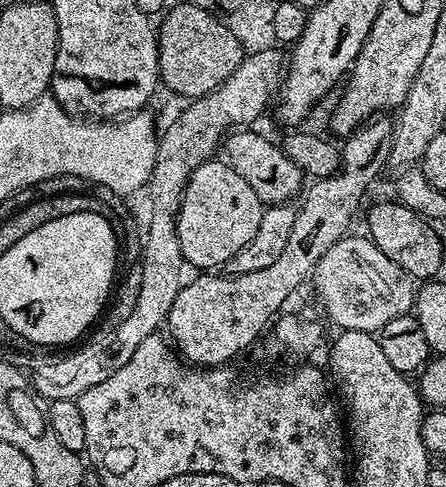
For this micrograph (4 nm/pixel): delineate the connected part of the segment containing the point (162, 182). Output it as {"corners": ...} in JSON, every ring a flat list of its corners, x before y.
{"corners":[[272,47,248,53,226,82,204,96,189,100,188,106,178,119,159,134,154,171,146,186,148,201,152,204,152,218,148,221,148,234,145,235,144,246,140,249,140,290,127,310,132,317,127,314,128,321,117,320,109,333,97,328,83,344,76,347,81,349,73,348,68,351,73,353,58,358,53,365,40,365,30,373,32,389,43,397,45,402,51,403,58,399,76,401,83,393,90,391,90,387,110,379,114,371,119,371,120,368,126,367,126,363,130,363,130,358,133,357,134,351,138,351,142,339,153,336,159,330,156,328,159,325,161,328,167,322,170,307,174,307,178,291,186,284,186,262,176,230,176,216,180,210,186,183,195,169,217,156,224,138,230,131,237,127,251,126,256,123,252,121,263,115,271,97,273,100,283,84,286,57,279,51,282,52,279,48]]}

